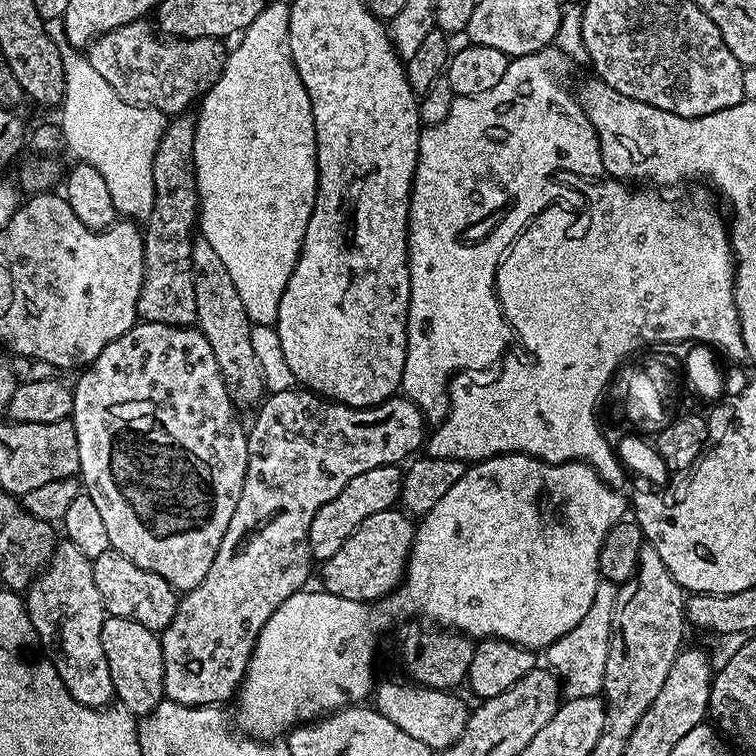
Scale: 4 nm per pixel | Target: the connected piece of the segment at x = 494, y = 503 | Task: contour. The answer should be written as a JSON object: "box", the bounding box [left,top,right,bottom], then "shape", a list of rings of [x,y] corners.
{"box":[234,452,626,742],"shape":[[[507,452],[504,456],[491,456],[489,460],[481,460],[465,467],[462,478],[458,478],[458,482],[454,482],[454,486],[446,490],[446,495],[438,501],[434,510],[427,512],[416,524],[416,536],[412,540],[412,552],[408,556],[408,569],[404,571],[400,587],[391,596],[383,602],[354,602],[350,598],[338,598],[323,590],[317,592],[301,590],[286,598],[286,602],[282,602],[282,606],[278,606],[278,610],[270,614],[266,626],[262,626],[258,634],[244,681],[240,683],[234,697],[235,727],[245,736],[272,742],[305,722],[315,721],[329,712],[338,712],[341,708],[356,706],[367,701],[374,691],[374,681],[377,679],[375,678],[376,639],[388,624],[388,612],[405,612],[408,616],[421,612],[428,619],[425,621],[462,632],[465,636],[473,638],[497,636],[500,640],[521,644],[523,648],[548,649],[554,641],[562,638],[562,634],[574,630],[574,626],[582,622],[586,610],[590,610],[590,602],[594,602],[594,594],[602,579],[598,570],[598,550],[602,550],[602,542],[608,531],[626,516],[626,500],[620,495],[621,493],[610,487],[590,465],[581,464],[578,460],[571,460],[565,464],[547,464],[544,460],[527,456],[525,452]]]}

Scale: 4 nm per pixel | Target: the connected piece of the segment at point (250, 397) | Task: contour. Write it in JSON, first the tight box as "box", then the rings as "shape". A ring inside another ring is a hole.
{"box":[192,234,266,409],"shape":[[[203,234],[192,237],[192,273],[194,274],[194,299],[198,305],[195,327],[210,342],[214,358],[218,358],[218,370],[224,379],[226,390],[237,409],[255,409],[265,399],[266,389],[262,378],[262,366],[254,358],[254,345],[250,342],[252,319],[242,306],[242,297],[230,279],[222,258],[214,251],[214,246],[206,242]]]}

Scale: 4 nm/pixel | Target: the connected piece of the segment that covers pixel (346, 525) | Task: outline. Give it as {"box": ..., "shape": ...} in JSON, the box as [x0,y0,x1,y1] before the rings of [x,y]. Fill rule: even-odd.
{"box":[308,464,404,562],"shape":[[[395,464],[374,466],[374,470],[366,470],[366,474],[358,474],[358,478],[350,478],[346,486],[342,486],[342,494],[338,498],[330,498],[318,514],[314,514],[314,522],[310,522],[308,535],[308,551],[316,562],[329,560],[342,547],[342,542],[366,522],[370,514],[378,514],[387,508],[396,508],[400,499],[400,491],[404,485],[404,472]]]}

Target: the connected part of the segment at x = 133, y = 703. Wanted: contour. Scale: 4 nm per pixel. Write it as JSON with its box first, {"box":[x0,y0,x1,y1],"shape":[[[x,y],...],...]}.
{"box":[102,615,164,718],"shape":[[[105,615],[102,622],[102,651],[106,654],[106,666],[110,666],[110,682],[115,699],[126,710],[130,710],[133,716],[139,718],[147,716],[158,706],[164,695],[164,659],[162,658],[162,646],[160,636],[150,631],[142,622],[134,622],[130,618],[118,618]]]}

